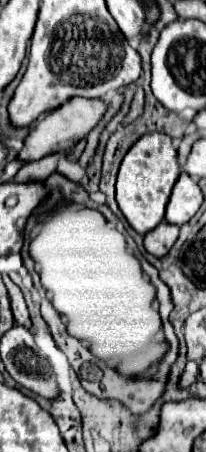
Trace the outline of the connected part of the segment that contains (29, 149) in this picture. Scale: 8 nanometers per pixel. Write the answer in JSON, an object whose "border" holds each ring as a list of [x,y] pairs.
{"border":[[[72,97],[72,101],[66,101],[64,105],[60,105],[60,109],[44,115],[44,119],[32,127],[30,135],[24,141],[24,149],[20,151],[18,157],[24,161],[36,161],[48,153],[72,149],[80,139],[84,139],[100,123],[106,111],[108,111],[108,101],[102,97],[96,97],[96,99]]]}

